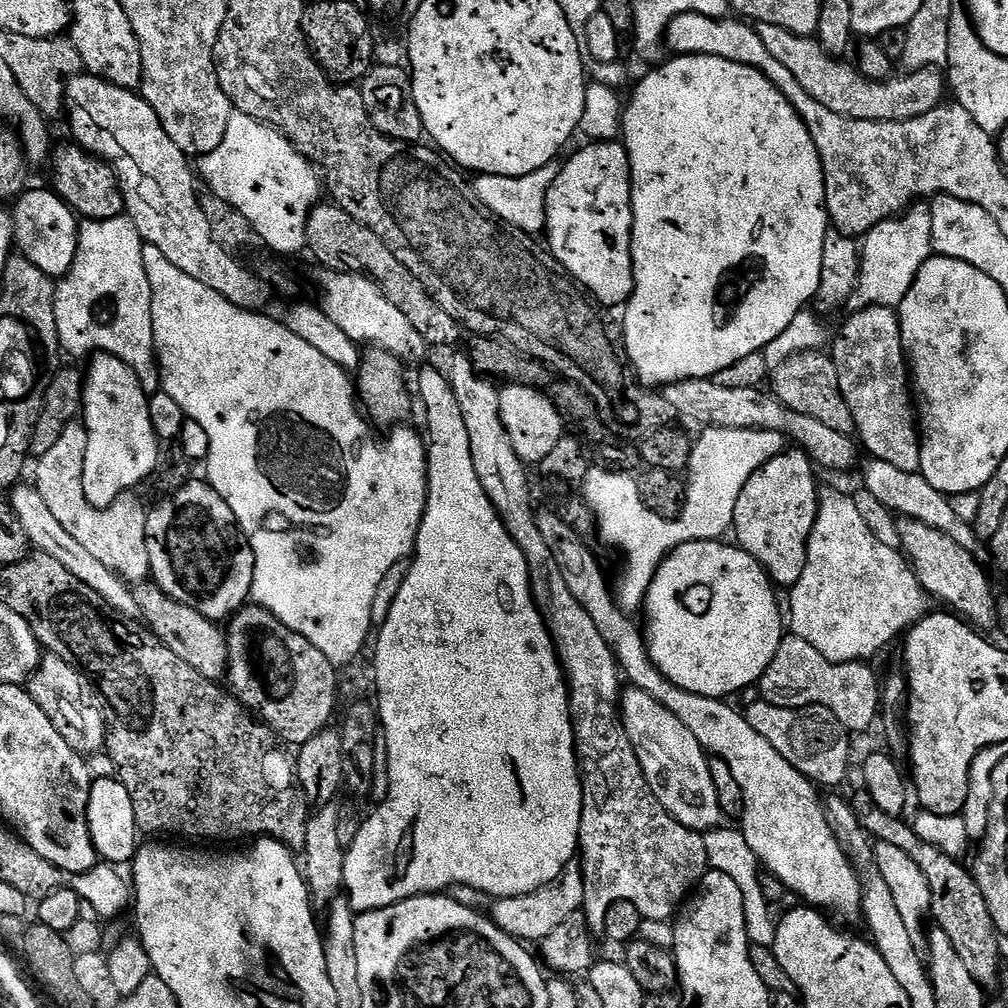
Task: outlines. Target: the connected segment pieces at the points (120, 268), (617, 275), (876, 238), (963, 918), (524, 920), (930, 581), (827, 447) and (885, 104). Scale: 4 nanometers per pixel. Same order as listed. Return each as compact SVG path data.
M127 215L109 220L85 219L80 224L78 250L70 270L59 277L54 298L54 318L58 326L60 347L72 356L91 357L98 352L108 352L122 358L126 366L138 374L142 390L146 393L161 391L160 366L156 362L154 346L154 318L152 317L152 291L150 278L146 278L146 262L142 262L145 243L141 240L134 222Z
M588 142L568 161L563 161L558 178L548 191L546 210L547 247L569 276L605 309L627 305L634 290L632 269L632 166L628 151L620 142Z
M917 202L911 208L903 211L898 216L893 216L891 220L878 222L863 237L860 251L860 279L857 282L856 291L853 293L850 304L853 309L871 308L873 304L883 308L896 308L902 298L910 291L910 286L914 286L914 278L918 270L922 270L930 257L932 257L932 209L927 203Z
M860 790L850 803L859 825L875 841L888 842L905 851L917 863L918 868L927 875L931 890L931 917L935 925L943 930L958 958L964 963L970 976L983 988L995 987L999 983L1000 942L996 932L993 911L985 900L984 891L978 886L972 873L957 857L950 856L936 846L919 838L911 823L905 819L886 814L875 806L868 792Z
M574 858L563 868L563 874L552 883L547 883L538 891L528 895L501 897L490 909L492 920L504 932L521 942L539 943L551 932L565 922L571 914L581 911L585 898L584 872L581 870L579 859Z
M897 519L899 551L903 552L918 582L933 601L941 600L955 615L963 618L977 630L996 628L997 593L992 593L992 584L984 573L982 565L976 561L976 552L971 548L958 546L950 534L926 526L926 522Z
M712 378L707 380L679 380L667 385L662 394L666 398L666 402L670 402L670 406L674 406L674 410L678 410L678 414L685 421L687 419L693 420L696 424L704 424L703 426L713 428L761 428L762 430L778 432L791 443L793 440L796 443L793 445L804 451L812 459L813 465L819 466L821 469L824 467L829 468L832 472L844 472L847 468L855 466L858 444L852 436L838 434L838 430L830 430L830 426L826 426L823 422L817 422L815 418L806 418L806 414L798 414L794 410L790 410L781 400L777 400L771 391L759 392L756 388L731 388L728 384L716 383L720 382Z
M769 24L759 25L758 31L762 42L766 42L766 50L770 50L770 54L774 54L790 74L794 74L798 86L802 86L814 102L822 102L826 110L839 116L882 122L913 120L922 114L930 114L930 110L939 108L945 99L946 80L937 69L917 68L905 71L905 76L893 74L886 80L868 80L851 63L828 56L819 40L811 36L799 36Z

